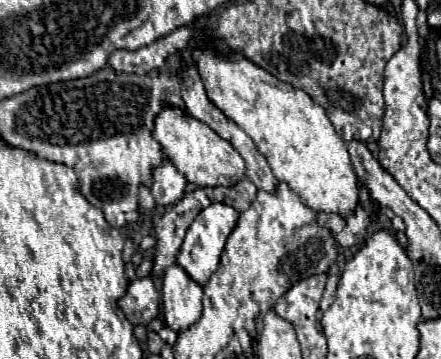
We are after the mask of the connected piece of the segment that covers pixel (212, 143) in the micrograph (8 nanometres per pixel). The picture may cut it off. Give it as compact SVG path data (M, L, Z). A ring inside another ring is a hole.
M165 107L157 119L153 137L163 145L165 155L197 187L233 187L245 177L245 161L239 151L221 139L209 125L185 115L181 109Z

